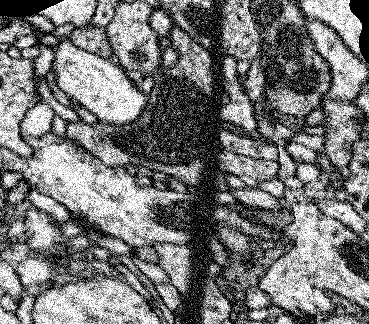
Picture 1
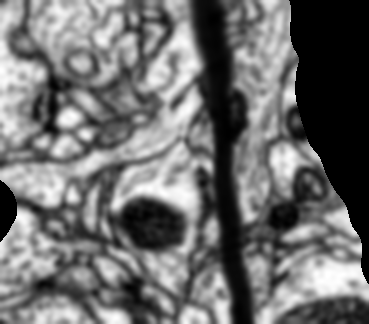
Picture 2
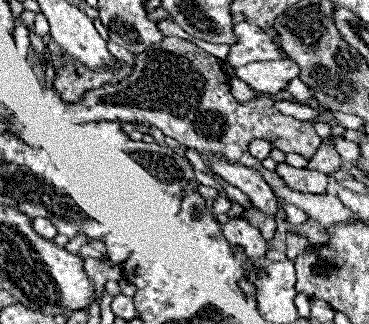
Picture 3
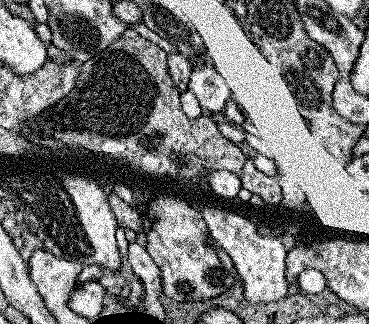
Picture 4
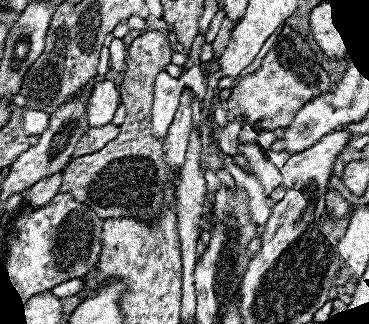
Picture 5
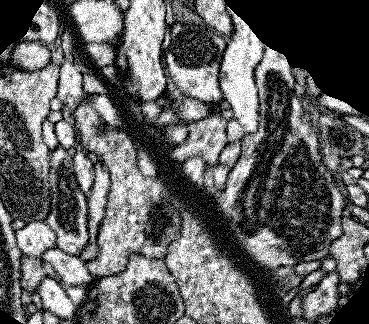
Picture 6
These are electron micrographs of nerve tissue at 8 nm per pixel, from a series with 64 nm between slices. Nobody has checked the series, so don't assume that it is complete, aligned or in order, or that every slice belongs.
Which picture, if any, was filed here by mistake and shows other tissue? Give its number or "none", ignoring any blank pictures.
2

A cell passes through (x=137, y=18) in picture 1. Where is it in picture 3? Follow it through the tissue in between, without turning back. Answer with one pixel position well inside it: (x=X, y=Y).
(x=122, y=14)

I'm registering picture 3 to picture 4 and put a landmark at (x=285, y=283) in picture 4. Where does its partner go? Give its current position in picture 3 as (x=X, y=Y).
(x=293, y=308)

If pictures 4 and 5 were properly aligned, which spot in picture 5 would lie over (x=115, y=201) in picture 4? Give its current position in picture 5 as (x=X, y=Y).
(x=278, y=191)

